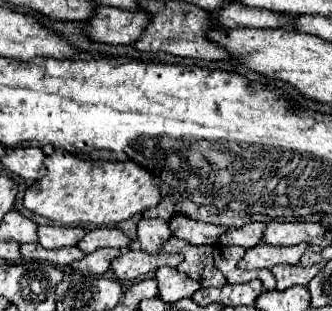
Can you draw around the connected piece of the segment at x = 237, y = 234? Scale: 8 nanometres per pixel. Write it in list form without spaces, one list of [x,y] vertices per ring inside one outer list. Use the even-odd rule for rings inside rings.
[[[247,223],[241,229],[227,229],[225,235],[221,235],[221,245],[241,245],[241,247],[255,247],[263,239],[267,223]]]

